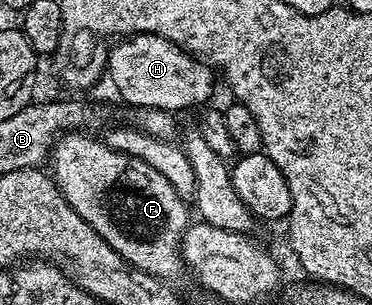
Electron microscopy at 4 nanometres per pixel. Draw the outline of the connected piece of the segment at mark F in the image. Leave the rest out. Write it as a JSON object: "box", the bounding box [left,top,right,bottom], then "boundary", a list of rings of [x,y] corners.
{"box":[49,131,189,282],"boundary":[[[83,131],[62,134],[49,157],[50,172],[69,207],[135,268],[174,282],[174,277],[185,269],[181,242],[189,224],[188,202],[149,163],[113,151],[106,140],[87,136],[91,135]]]}

